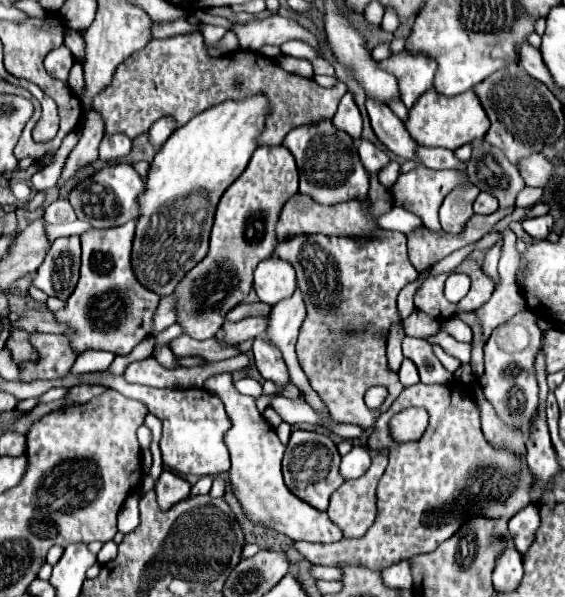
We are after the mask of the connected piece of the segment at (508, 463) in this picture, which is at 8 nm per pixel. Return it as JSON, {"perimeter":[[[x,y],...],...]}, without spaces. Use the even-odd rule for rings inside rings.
{"perimeter":[[[418,383],[406,387],[392,407],[376,421],[368,447],[374,451],[388,451],[390,457],[376,489],[376,521],[360,539],[342,539],[328,545],[298,541],[296,549],[314,565],[348,563],[382,571],[388,565],[434,551],[474,515],[510,519],[530,503],[530,469],[520,463],[518,457],[494,449],[484,439],[478,403],[472,391],[460,383]],[[408,407],[424,407],[430,415],[430,423],[424,431],[424,439],[402,443],[392,437],[390,419]]]}

